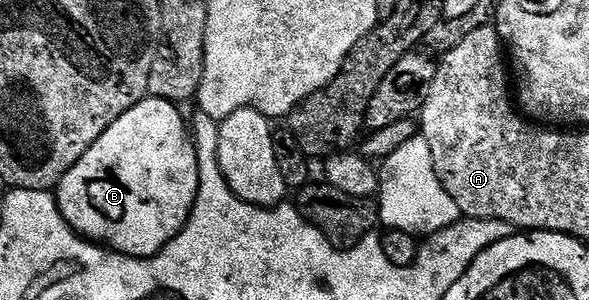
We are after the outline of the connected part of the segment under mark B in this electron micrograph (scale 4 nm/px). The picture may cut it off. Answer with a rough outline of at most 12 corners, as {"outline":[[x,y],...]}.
{"outline":[[172,100],[127,110],[55,189],[87,240],[144,258],[193,213]]}

